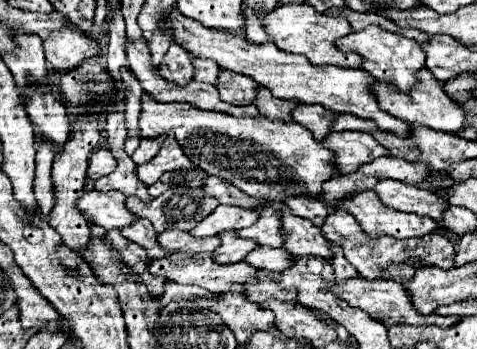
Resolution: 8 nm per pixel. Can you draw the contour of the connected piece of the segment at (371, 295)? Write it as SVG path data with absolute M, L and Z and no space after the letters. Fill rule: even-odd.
M351 277L343 283L335 283L331 289L337 297L345 299L349 305L353 307L361 307L363 311L367 311L373 319L383 321L385 325L389 323L413 323L413 325L421 325L421 323L437 323L437 325L445 325L449 327L451 323L457 323L457 317L439 317L435 313L431 315L417 315L417 311L413 311L413 307L409 307L409 297L405 295L405 291L401 291L401 283L393 281L393 279L365 279L365 277ZM381 315L385 315L385 319L381 319Z

